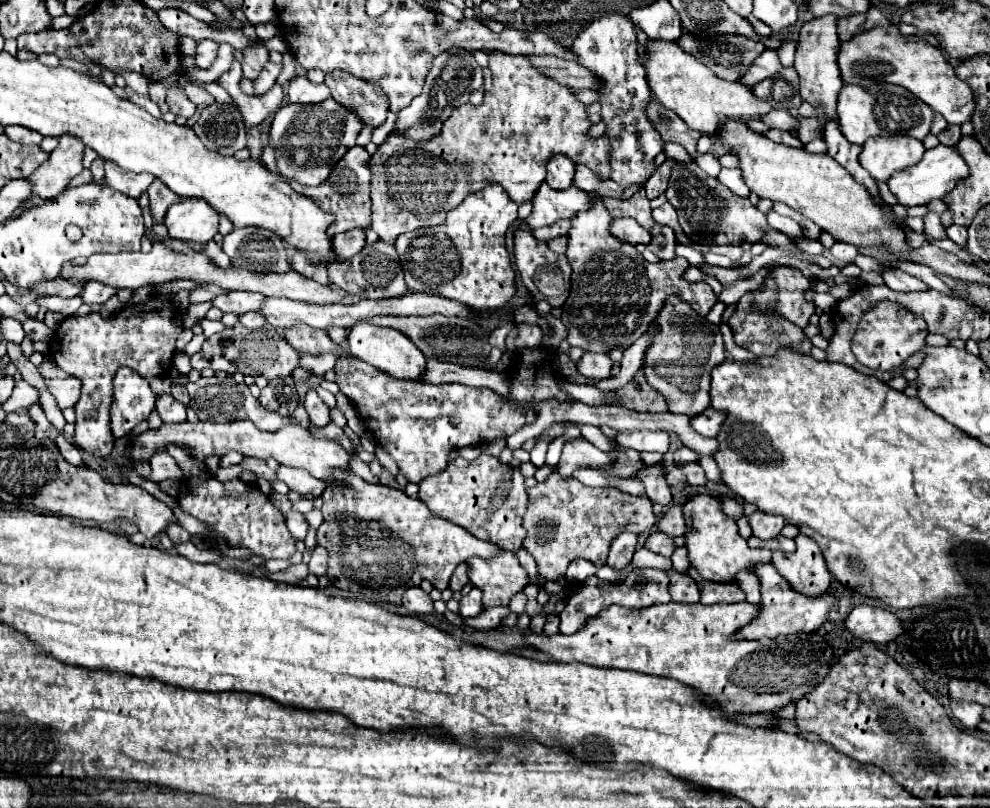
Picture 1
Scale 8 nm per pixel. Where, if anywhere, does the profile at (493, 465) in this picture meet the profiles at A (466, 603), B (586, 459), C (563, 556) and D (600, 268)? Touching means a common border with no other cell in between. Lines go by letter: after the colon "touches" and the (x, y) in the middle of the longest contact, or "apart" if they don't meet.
A: apart
B: apart
C: touches (523, 517)
D: apart

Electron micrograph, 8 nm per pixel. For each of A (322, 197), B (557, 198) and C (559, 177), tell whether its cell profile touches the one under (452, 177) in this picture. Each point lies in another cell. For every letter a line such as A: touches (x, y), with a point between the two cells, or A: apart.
A: touches (370, 191)
B: touches (535, 191)
C: touches (554, 157)

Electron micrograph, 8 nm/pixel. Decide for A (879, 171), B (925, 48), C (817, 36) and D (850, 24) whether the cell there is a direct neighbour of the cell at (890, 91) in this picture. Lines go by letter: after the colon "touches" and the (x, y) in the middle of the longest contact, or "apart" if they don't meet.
A: touches (893, 134)
B: touches (894, 84)
C: touches (836, 102)
D: apart

